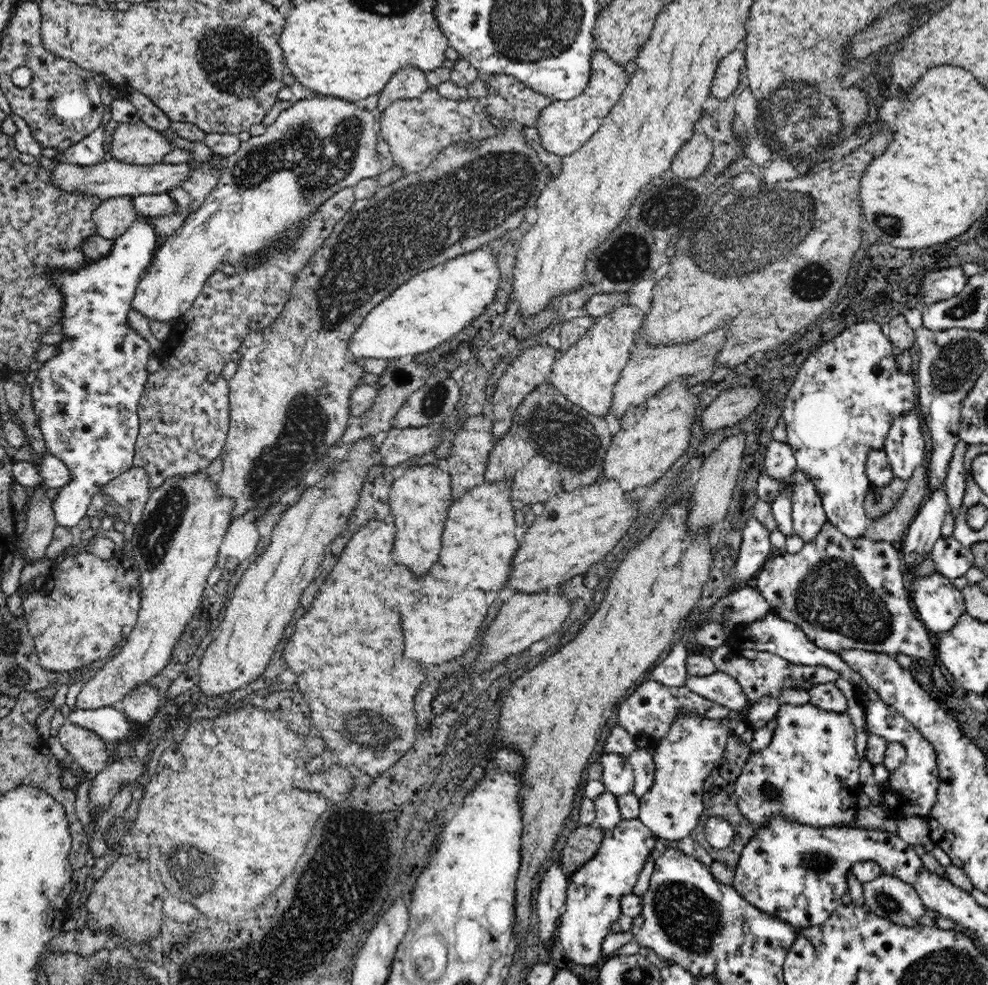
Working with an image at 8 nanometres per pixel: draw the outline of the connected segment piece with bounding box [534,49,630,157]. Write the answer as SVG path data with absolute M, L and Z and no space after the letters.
M597 49L591 58L591 78L582 95L568 101L556 101L540 112L536 120L536 129L540 134L540 144L550 153L568 156L581 146L600 129L602 121L622 97L630 76L623 66L612 61L603 50Z

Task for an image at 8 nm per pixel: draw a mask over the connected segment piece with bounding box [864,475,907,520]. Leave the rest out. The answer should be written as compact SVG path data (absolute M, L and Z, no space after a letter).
M896 475L883 487L870 486L864 502L868 520L884 516L899 501L899 498L906 490L907 482Z

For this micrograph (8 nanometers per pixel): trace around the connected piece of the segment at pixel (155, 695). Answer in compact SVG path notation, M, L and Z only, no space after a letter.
M145 684L123 699L123 713L127 718L142 727L149 724L163 704L159 691Z

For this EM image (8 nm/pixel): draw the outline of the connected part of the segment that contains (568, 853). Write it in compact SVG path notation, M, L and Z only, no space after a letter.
M596 824L590 826L579 825L572 830L571 835L567 838L566 845L562 849L562 858L560 859L563 866L563 872L568 876L580 870L584 862L588 862L596 855L600 844L603 841L605 831Z

